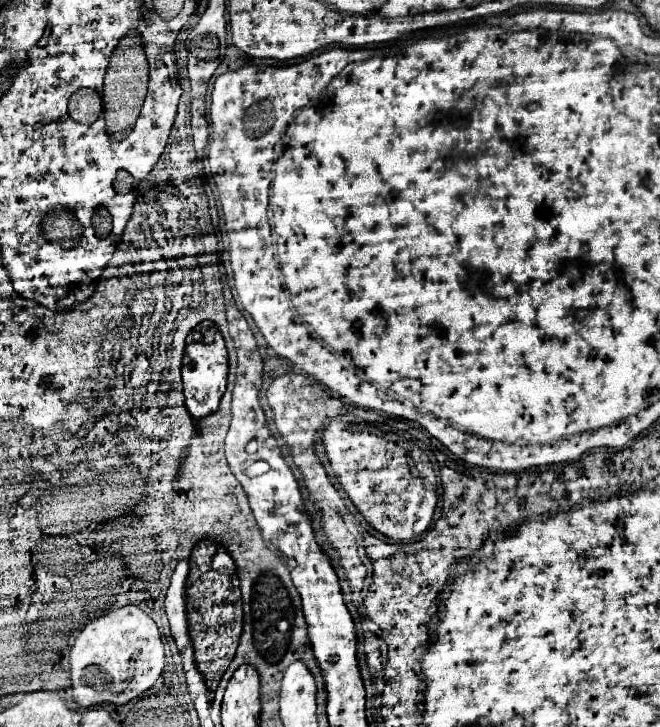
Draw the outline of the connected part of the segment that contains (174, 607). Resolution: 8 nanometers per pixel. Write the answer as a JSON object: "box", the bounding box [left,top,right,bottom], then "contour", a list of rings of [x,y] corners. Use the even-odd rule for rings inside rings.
{"box":[164,561,188,621],"contour":[[[180,561],[174,575],[172,575],[172,583],[168,587],[166,603],[164,603],[164,611],[166,611],[168,621],[188,621],[186,611],[184,611],[186,575],[188,575],[188,561]]]}

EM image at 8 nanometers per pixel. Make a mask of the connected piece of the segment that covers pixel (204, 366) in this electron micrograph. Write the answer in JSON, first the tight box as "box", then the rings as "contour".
{"box":[182,321,228,421],"contour":[[[204,321],[188,335],[184,363],[182,363],[186,409],[194,421],[200,421],[202,417],[212,415],[218,409],[220,399],[226,391],[226,373],[228,373],[228,353],[226,353],[224,339],[214,323]]]}

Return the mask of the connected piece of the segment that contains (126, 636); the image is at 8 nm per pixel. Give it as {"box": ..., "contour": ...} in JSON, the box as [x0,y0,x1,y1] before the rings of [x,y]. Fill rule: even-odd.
{"box":[70,605,164,707],"contour":[[[126,605],[120,609],[112,609],[102,617],[96,617],[84,625],[78,633],[72,649],[70,649],[70,683],[72,683],[72,699],[78,707],[96,707],[102,703],[124,705],[142,693],[146,693],[164,669],[164,645],[160,641],[160,633],[156,623],[136,605]]]}

